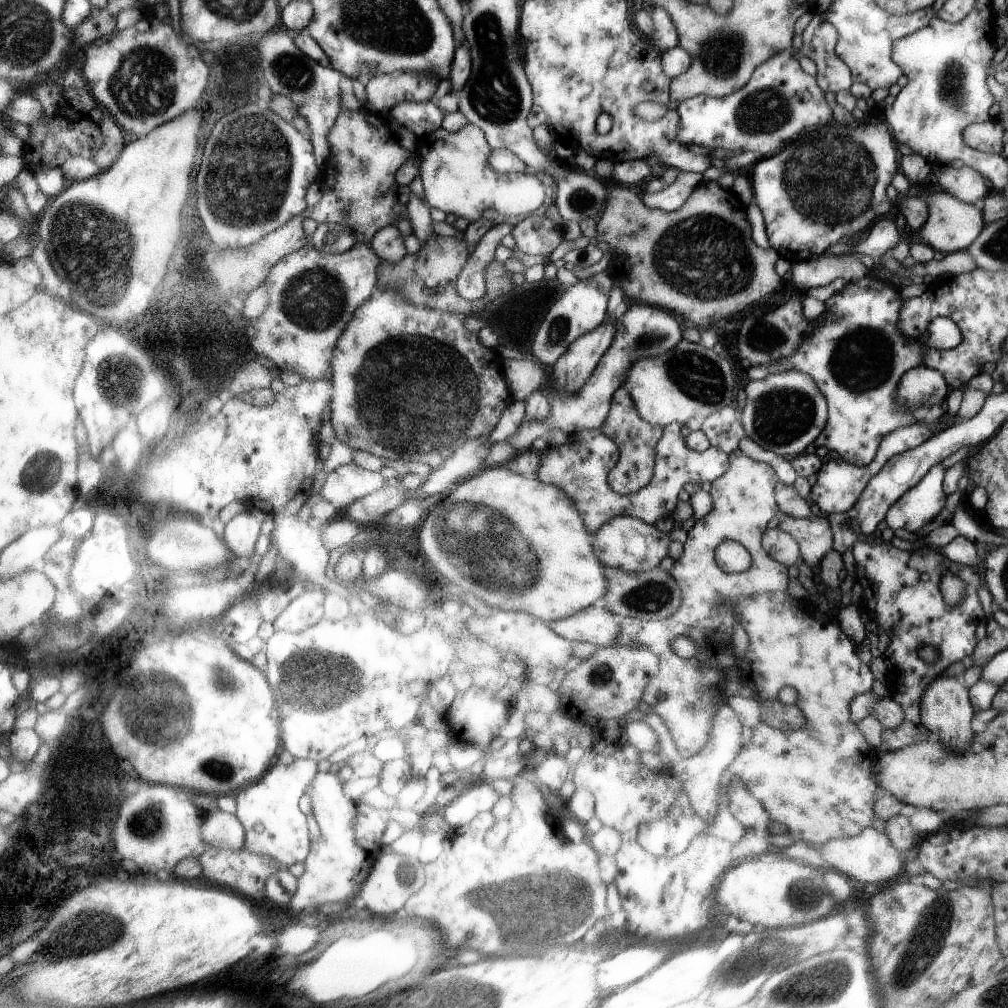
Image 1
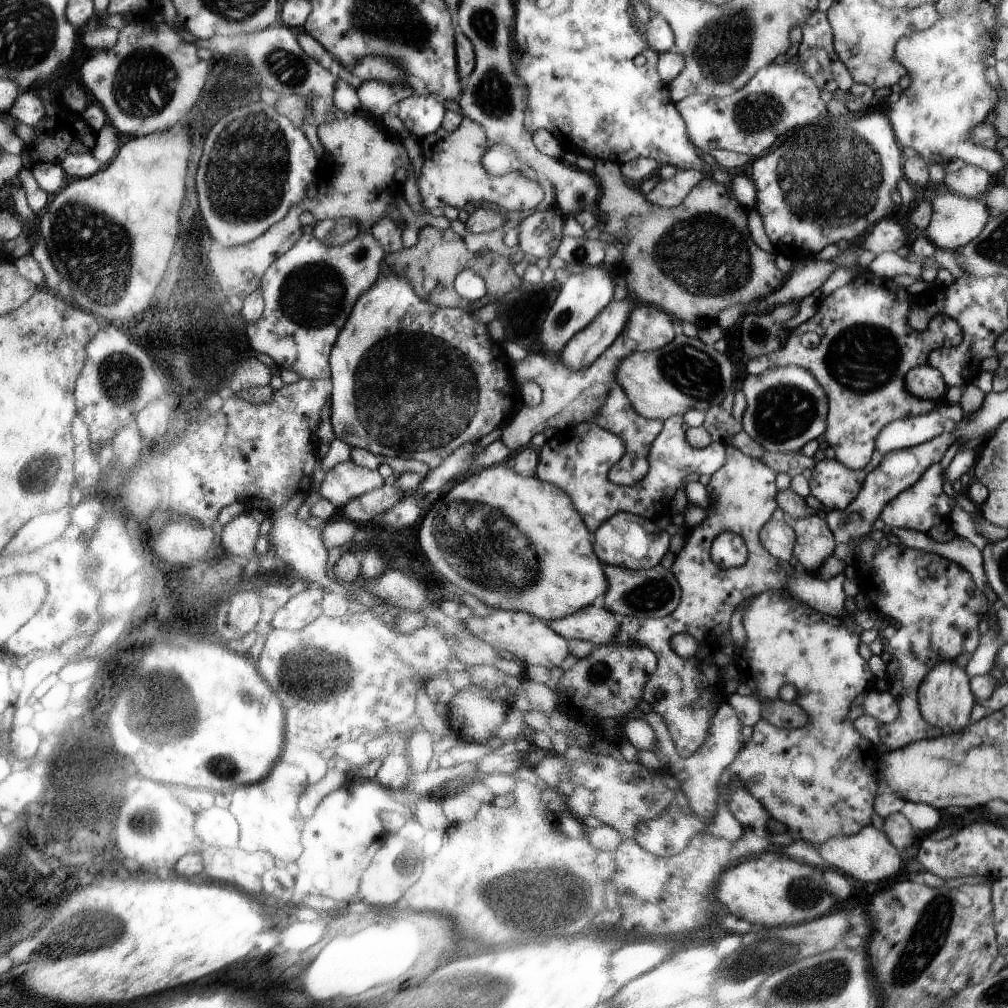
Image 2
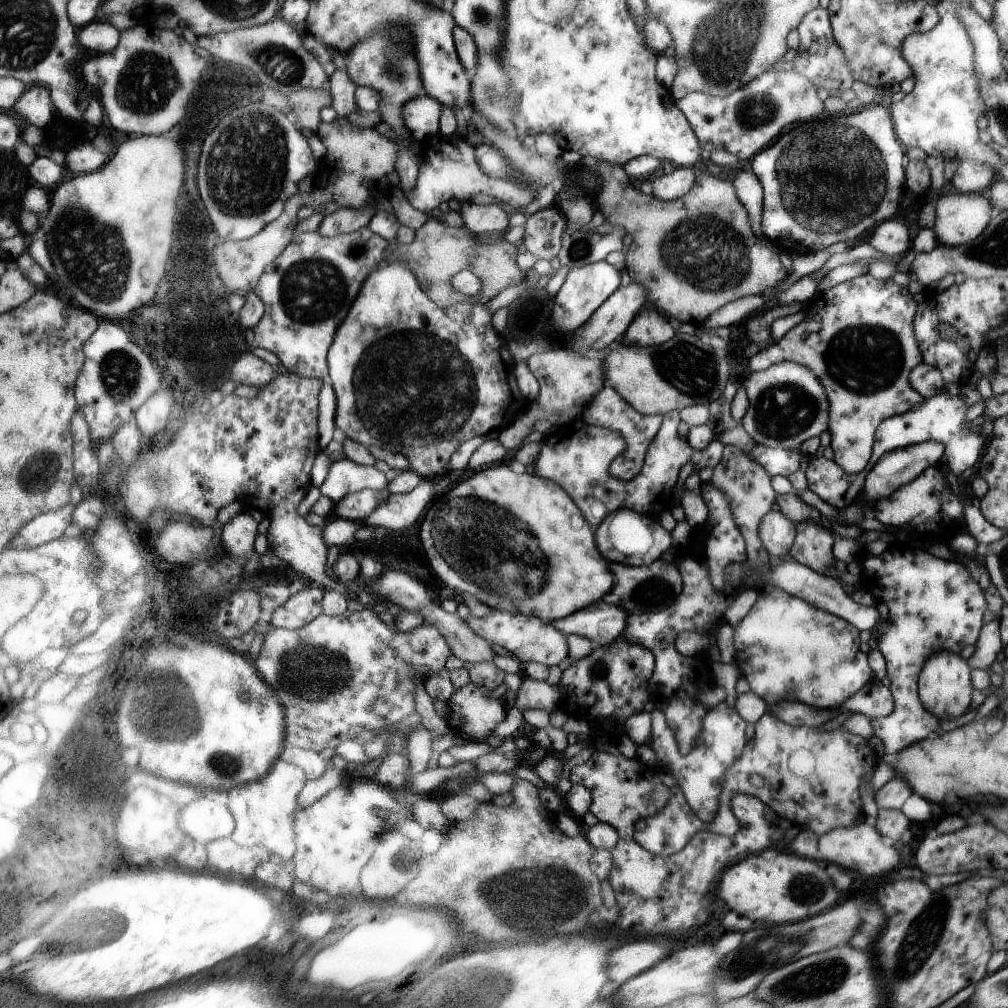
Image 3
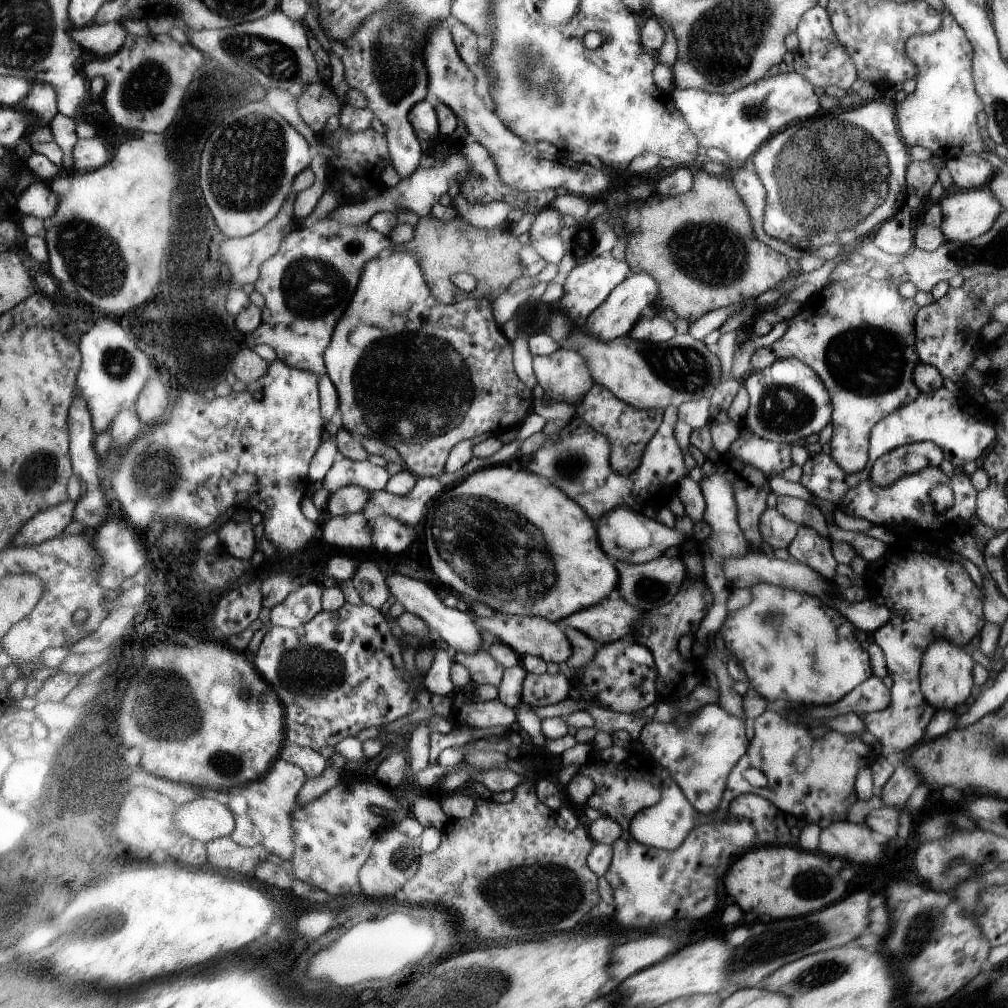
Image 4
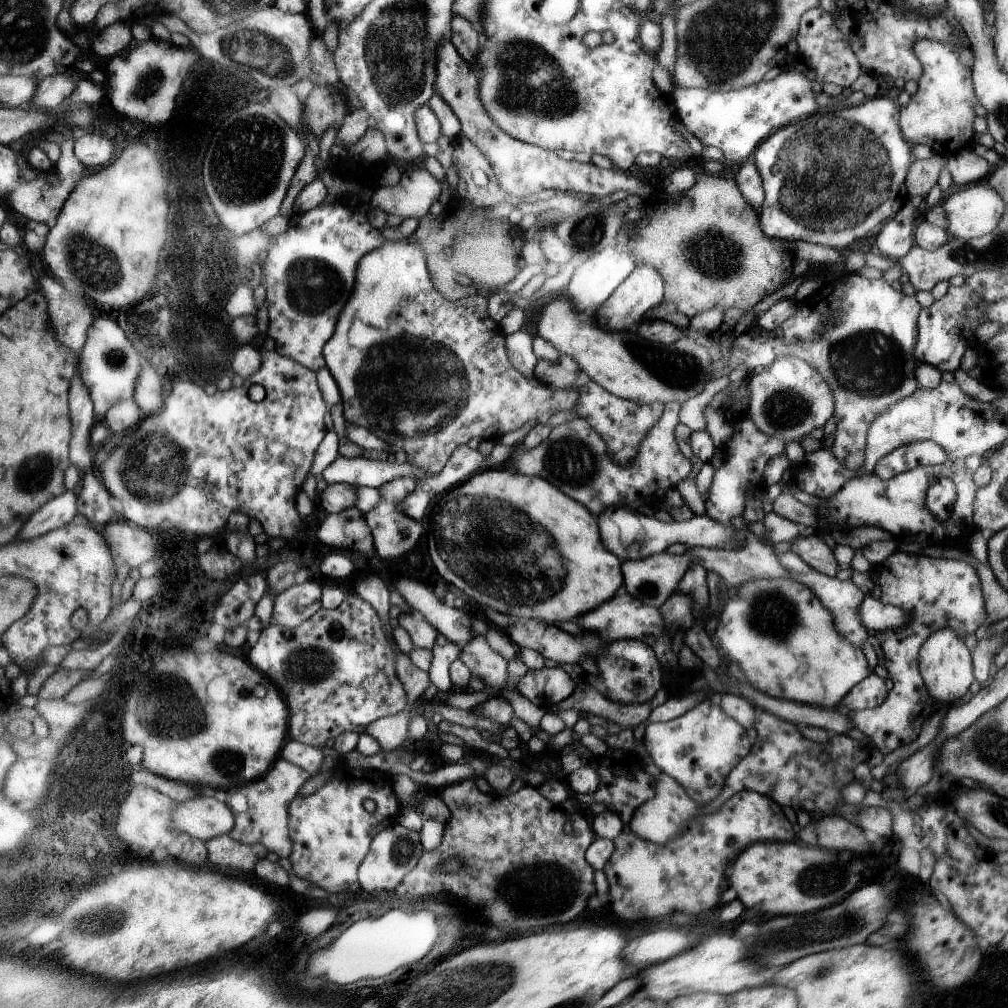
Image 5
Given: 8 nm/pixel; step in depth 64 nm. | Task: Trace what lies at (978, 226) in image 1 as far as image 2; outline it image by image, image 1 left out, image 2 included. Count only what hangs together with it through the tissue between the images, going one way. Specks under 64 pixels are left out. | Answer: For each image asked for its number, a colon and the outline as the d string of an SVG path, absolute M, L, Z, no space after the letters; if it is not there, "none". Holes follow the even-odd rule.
2: M939 194L933 200L933 216L931 216L931 226L925 230L929 240L937 250L949 250L953 252L959 246L965 246L989 226L991 210L987 208L985 198L969 198L961 194Z

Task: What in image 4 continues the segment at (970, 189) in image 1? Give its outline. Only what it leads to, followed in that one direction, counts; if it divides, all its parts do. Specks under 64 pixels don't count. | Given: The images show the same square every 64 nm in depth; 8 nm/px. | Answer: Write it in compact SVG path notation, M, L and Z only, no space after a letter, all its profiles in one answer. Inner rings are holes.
M975 152L971 154L961 154L961 156L955 156L953 160L947 160L945 162L945 168L949 170L953 182L959 186L959 188L979 188L979 186L985 186L989 176L993 174L993 168L989 166L987 160L981 160L981 156L977 156Z

